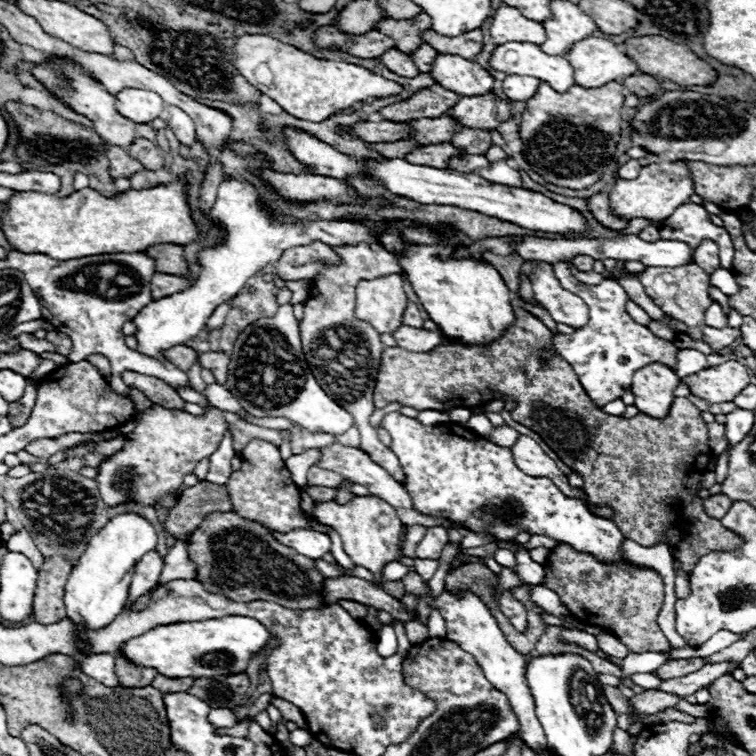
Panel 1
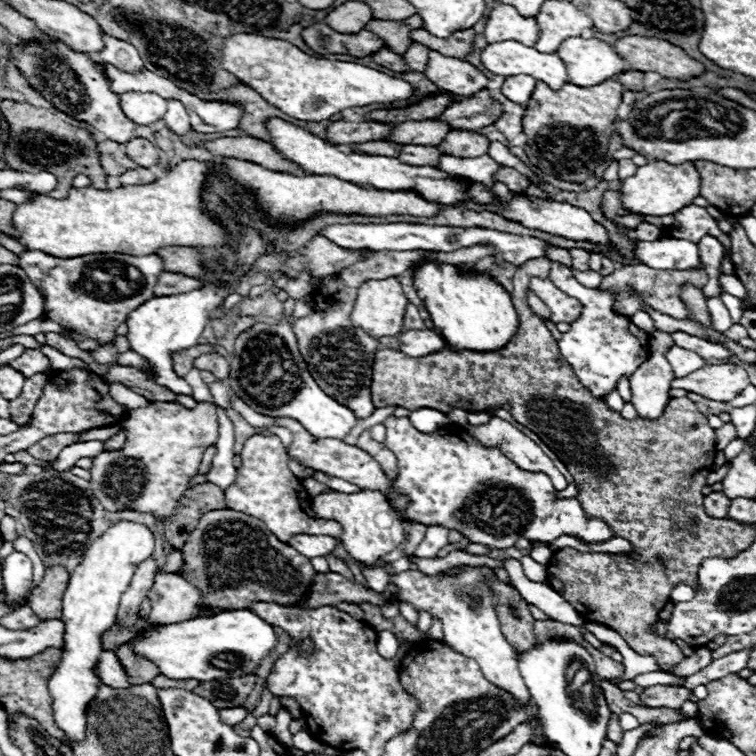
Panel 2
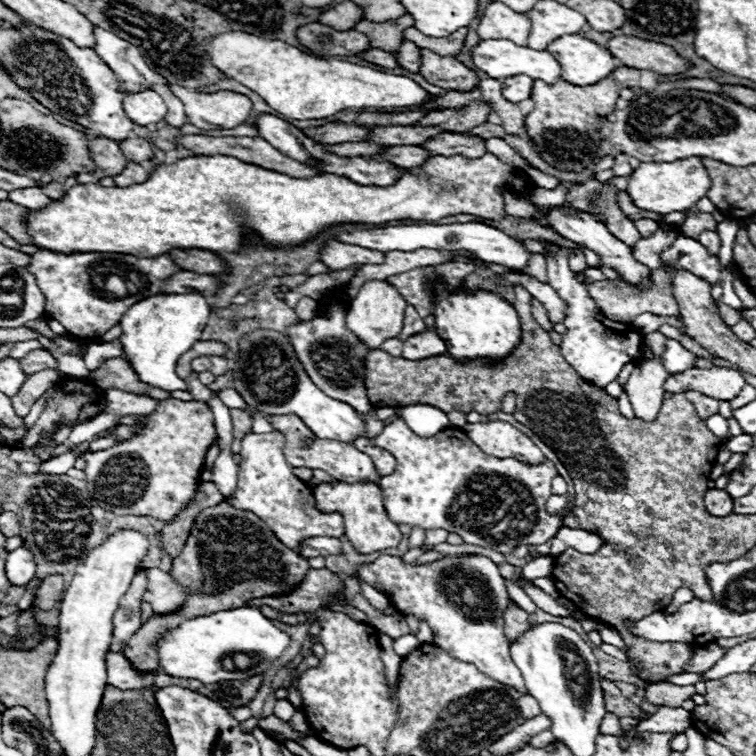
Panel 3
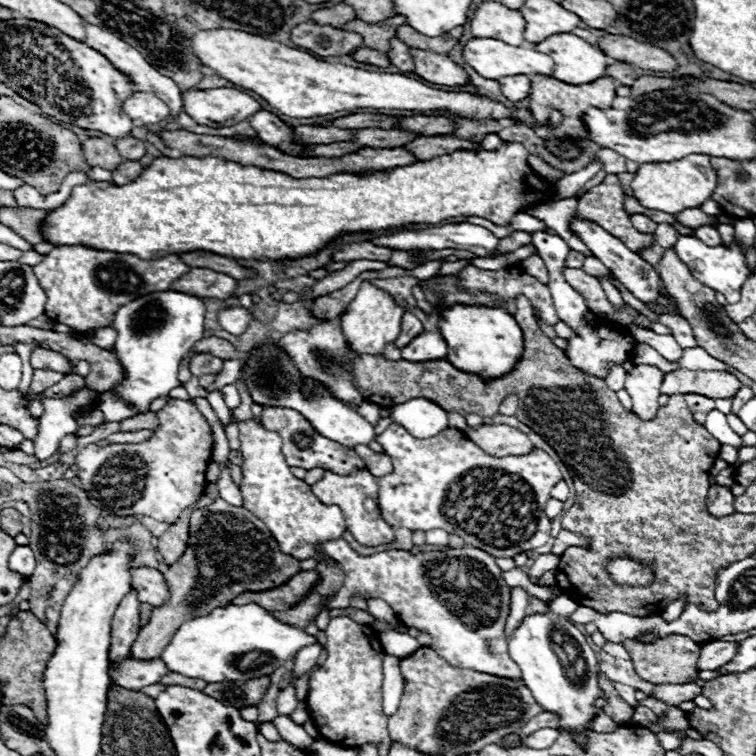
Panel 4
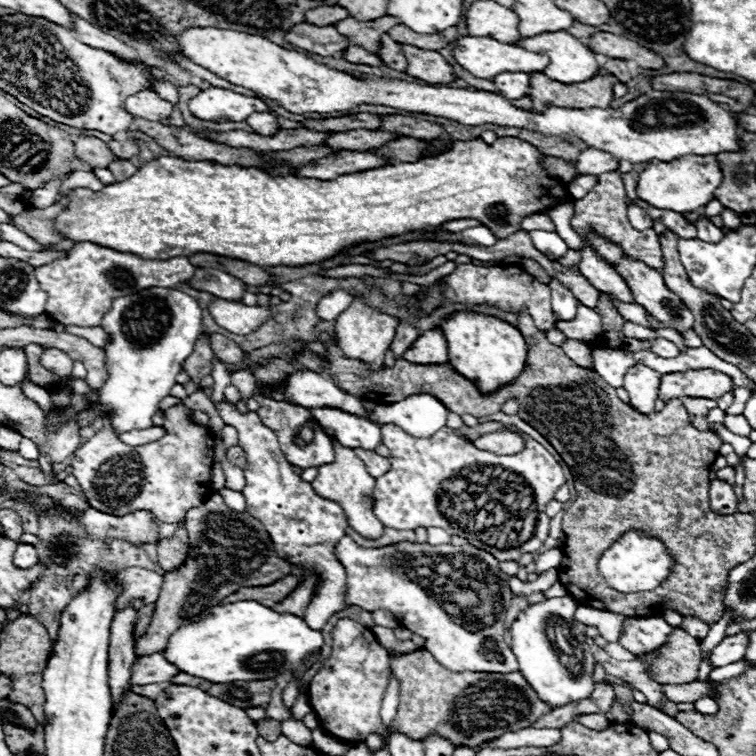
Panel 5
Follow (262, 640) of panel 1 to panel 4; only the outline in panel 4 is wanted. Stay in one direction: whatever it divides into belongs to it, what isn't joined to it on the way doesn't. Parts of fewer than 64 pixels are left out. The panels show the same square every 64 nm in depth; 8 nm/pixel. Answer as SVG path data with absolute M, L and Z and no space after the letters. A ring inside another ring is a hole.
M228 604L212 610L208 616L184 622L164 648L162 660L172 672L202 678L206 682L252 680L270 676L276 668L294 660L300 648L316 642L316 636L306 636L306 630L276 620L258 604Z

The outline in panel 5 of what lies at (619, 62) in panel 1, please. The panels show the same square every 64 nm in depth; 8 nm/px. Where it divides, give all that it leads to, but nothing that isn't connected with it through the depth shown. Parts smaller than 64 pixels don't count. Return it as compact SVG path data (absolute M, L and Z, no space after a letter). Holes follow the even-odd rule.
M564 30L544 32L532 38L520 38L516 44L548 56L550 64L544 74L564 84L584 82L598 74L600 68L596 62L596 54Z

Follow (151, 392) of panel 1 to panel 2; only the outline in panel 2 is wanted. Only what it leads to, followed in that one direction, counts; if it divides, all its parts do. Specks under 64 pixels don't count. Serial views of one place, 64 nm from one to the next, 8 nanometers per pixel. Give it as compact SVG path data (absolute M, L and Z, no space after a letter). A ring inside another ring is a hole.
M110 364L108 372L100 376L106 384L114 384L120 382L126 388L130 388L132 392L148 398L150 402L172 402L176 400L176 394L160 384L156 384L154 380L150 380L144 372L136 370L136 368L122 368L118 364Z

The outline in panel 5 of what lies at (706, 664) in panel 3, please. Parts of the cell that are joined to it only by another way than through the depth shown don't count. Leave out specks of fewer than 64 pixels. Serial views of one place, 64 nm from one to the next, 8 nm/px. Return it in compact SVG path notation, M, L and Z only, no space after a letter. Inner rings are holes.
M738 632L734 636L726 636L712 650L712 656L710 656L712 666L718 668L718 666L726 666L726 664L742 660L742 656L746 656L748 644L750 644L750 634L746 634L746 632Z

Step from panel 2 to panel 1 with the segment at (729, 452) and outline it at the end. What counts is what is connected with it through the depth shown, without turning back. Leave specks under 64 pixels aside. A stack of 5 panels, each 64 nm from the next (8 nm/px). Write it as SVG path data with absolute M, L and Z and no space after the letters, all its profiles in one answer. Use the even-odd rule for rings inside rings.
M728 446L728 448L725 450L725 452L720 454L719 458L718 458L716 472L715 472L718 484L721 484L726 478L726 474L727 474L727 470L728 470L727 461L729 458L729 449L730 448L731 448L731 446Z

